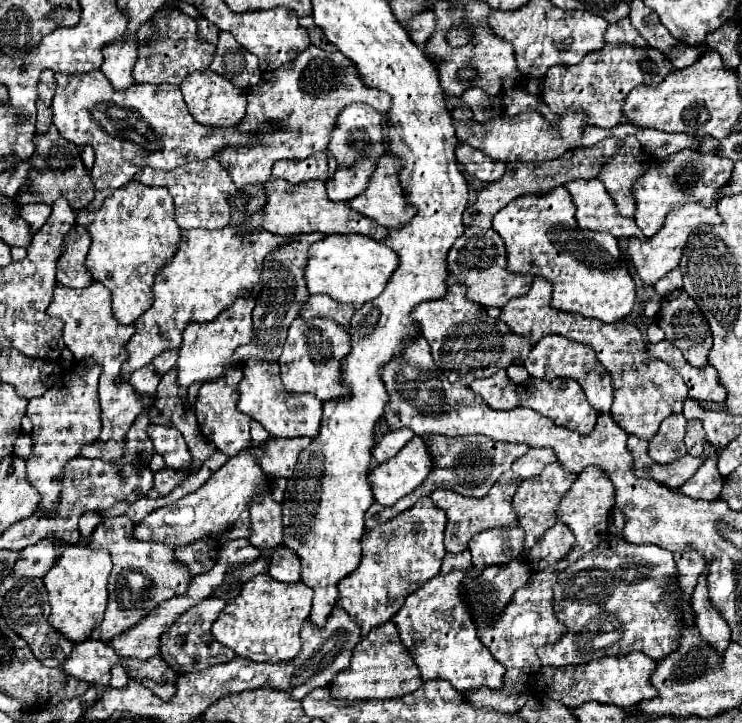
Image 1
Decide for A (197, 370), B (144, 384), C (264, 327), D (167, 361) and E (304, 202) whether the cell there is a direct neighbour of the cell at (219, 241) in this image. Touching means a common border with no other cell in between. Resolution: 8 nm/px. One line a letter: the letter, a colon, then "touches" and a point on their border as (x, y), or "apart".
A: touches (214, 317)
B: touches (138, 369)
C: touches (264, 261)
D: touches (163, 352)
E: touches (277, 234)

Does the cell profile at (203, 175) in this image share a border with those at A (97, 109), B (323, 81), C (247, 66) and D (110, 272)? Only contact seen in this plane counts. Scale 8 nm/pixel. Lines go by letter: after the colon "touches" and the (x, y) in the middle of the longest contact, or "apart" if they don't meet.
A: touches (171, 168)
B: touches (226, 172)
C: apart
D: touches (170, 196)

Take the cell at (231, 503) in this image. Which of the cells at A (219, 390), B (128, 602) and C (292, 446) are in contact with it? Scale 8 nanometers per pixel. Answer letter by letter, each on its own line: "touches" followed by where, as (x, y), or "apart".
A: touches (240, 451)
B: touches (151, 541)
C: touches (260, 465)

